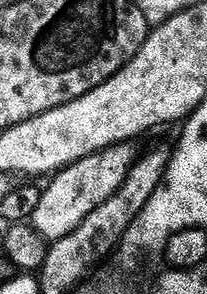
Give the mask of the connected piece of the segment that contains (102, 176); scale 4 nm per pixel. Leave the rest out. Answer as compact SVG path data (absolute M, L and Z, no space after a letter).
M131 142L114 144L103 152L95 152L54 173L46 181L41 203L30 218L30 223L36 231L47 242L54 242L73 234L73 230L77 230L77 226L85 222L85 218L89 218L89 214L93 214L93 210L104 204L125 182L137 159L135 147Z

